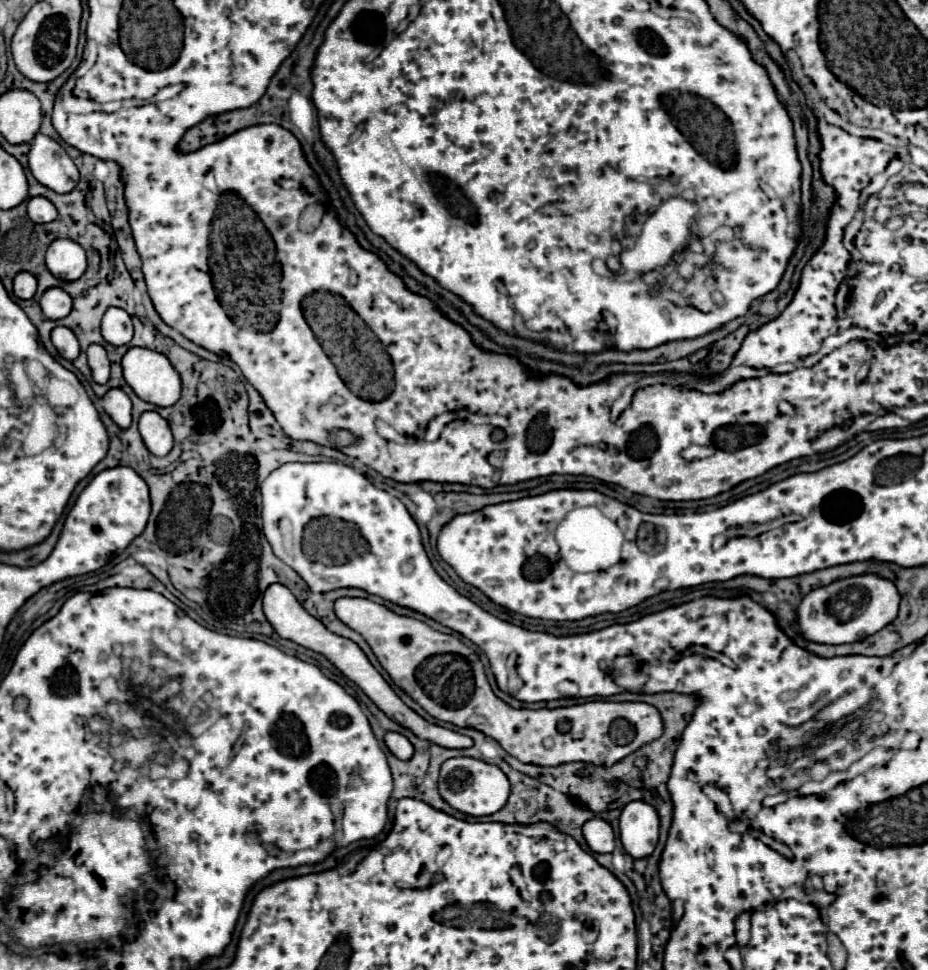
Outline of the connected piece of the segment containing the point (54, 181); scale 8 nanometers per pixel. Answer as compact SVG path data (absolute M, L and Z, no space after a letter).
M37 132L31 140L29 170L47 188L55 192L71 192L79 182L79 170L67 152L49 136Z

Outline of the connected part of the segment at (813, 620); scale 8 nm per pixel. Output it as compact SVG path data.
M859 574L831 582L829 586L809 592L797 608L797 630L813 642L845 644L863 640L891 624L899 612L899 590L891 580L877 574Z

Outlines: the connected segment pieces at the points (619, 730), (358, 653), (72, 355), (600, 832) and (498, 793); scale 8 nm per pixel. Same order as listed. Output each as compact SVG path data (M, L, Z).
M339 598L335 602L335 614L343 624L365 638L391 680L433 718L453 726L481 730L521 762L539 766L559 766L567 762L611 766L663 734L659 710L645 702L593 700L553 710L515 710L493 694L479 656L459 638L437 632L421 620L399 616L387 606L367 598Z
M271 584L265 590L265 596L263 596L263 612L265 612L267 620L271 622L271 626L275 628L275 632L281 638L291 640L291 642L295 642L299 646L305 646L309 650L315 650L315 652L323 654L337 670L341 670L349 680L353 680L379 706L379 710L383 710L391 720L395 720L401 726L409 728L415 736L419 736L423 740L429 740L433 744L445 746L445 748L471 748L473 746L473 740L469 736L463 736L463 734L459 734L455 730L449 730L449 728L443 728L443 726L437 726L437 724L431 724L425 718L421 718L417 712L413 712L393 692L393 688L385 682L385 678L375 670L375 666L367 660L367 656L363 654L363 650L353 640L347 640L343 636L335 636L333 632L329 632L327 628L323 628L323 624L319 624L319 620L315 620L311 614L307 614L305 608L299 604L299 600L295 600L295 594L289 588L285 588L283 584Z
M57 326L53 332L51 332L51 340L57 348L57 352L67 358L67 360L75 360L79 356L79 342L77 342L77 336L65 328L65 326Z
M593 818L583 824L583 836L593 852L613 852L615 848L615 834L611 824L607 824L603 818Z
M449 758L441 766L439 794L449 806L453 806L469 816L489 816L505 806L505 802L509 798L509 780L501 772L499 766L487 764L483 760Z

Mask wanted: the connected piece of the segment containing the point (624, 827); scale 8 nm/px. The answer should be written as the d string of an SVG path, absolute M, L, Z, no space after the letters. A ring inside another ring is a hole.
M633 800L623 808L623 814L619 820L621 820L619 834L621 834L623 848L633 858L649 856L659 840L657 810L643 800Z

